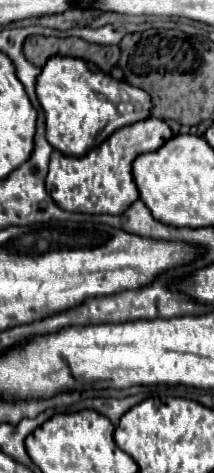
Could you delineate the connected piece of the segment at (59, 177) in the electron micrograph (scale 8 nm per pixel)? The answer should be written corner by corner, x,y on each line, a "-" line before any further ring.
146,118
134,122
132,126
124,126
116,130
108,140
90,150
82,158
64,156
60,152
52,152
50,156
50,172
46,178
46,190
54,198
54,202
70,212
84,214
120,214
134,200
138,200
138,188
132,178
132,162
138,154
158,150
166,140
172,138
170,126
160,118

